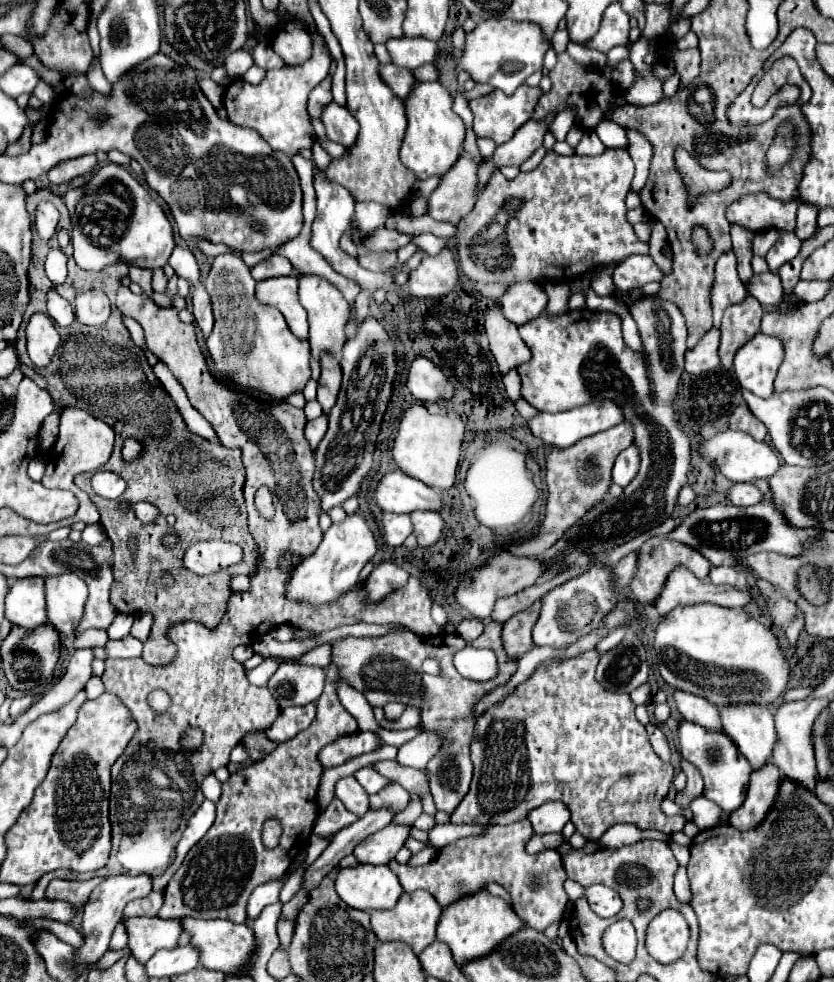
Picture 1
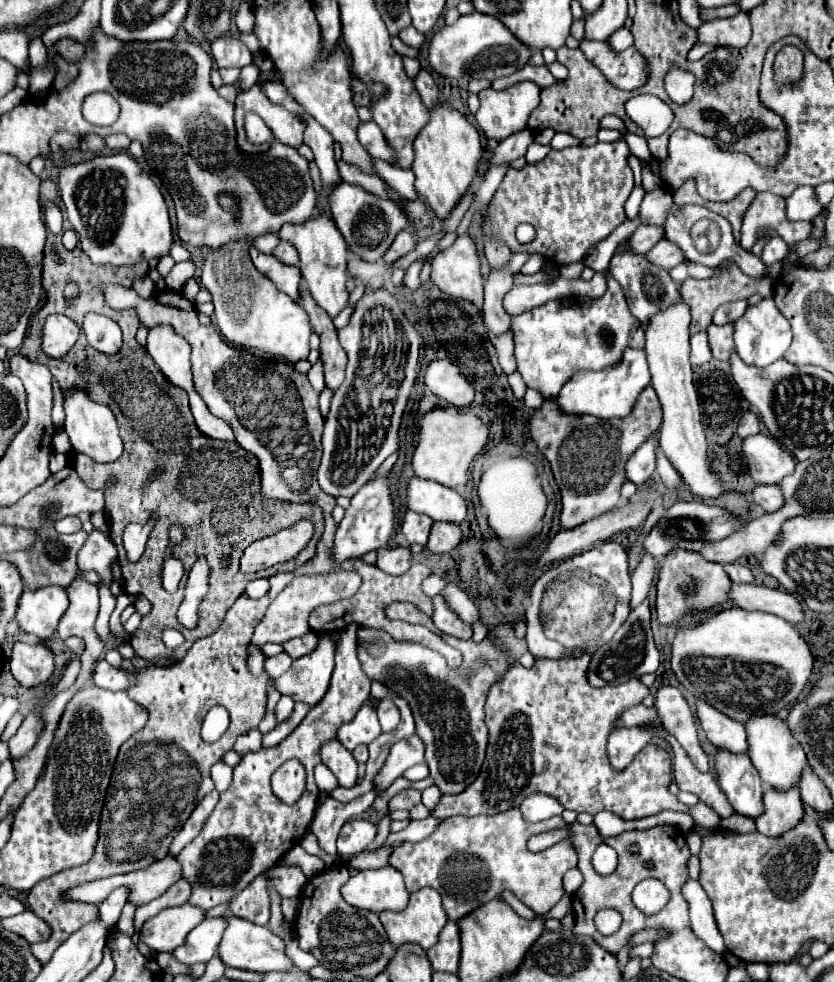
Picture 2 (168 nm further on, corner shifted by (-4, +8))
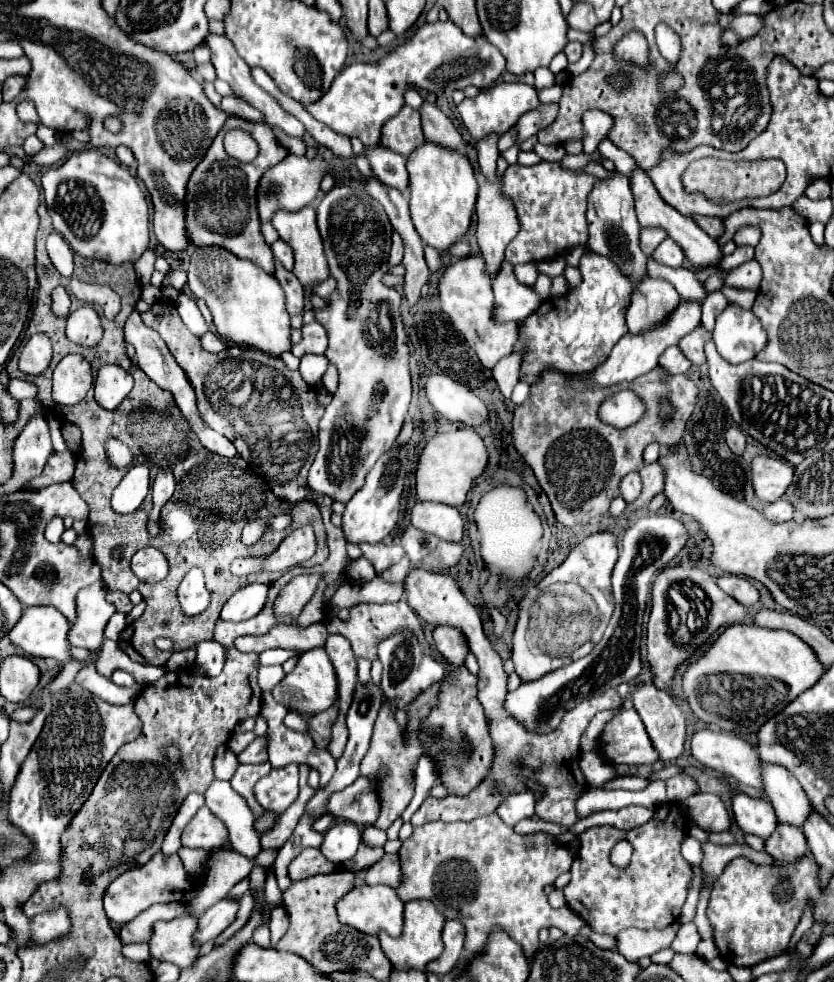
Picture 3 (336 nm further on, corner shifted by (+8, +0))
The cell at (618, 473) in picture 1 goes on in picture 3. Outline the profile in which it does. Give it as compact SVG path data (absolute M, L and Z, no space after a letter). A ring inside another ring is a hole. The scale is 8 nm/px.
M628 473L628 475L622 479L622 483L620 483L620 493L622 493L624 501L626 501L626 503L636 501L638 495L640 495L640 491L642 491L640 475L638 475L638 473Z

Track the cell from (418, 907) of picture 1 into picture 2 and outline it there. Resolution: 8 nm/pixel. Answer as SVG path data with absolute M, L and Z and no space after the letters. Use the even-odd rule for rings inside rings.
M424 887L416 893L410 893L410 901L408 901L406 909L402 909L402 911L382 911L380 913L380 921L382 921L382 925L388 933L388 939L394 945L418 943L422 949L430 949L438 941L438 933L446 925L446 919L448 917L442 909L442 899L438 895L438 891L434 891L432 887Z

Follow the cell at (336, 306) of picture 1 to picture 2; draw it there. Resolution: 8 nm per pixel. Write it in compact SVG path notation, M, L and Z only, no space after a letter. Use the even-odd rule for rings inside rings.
M318 215L300 225L286 223L280 229L280 239L292 241L292 245L296 245L296 251L300 253L300 271L306 289L310 291L312 299L334 319L348 305L348 289L346 289L348 247L342 233L336 229L334 221Z

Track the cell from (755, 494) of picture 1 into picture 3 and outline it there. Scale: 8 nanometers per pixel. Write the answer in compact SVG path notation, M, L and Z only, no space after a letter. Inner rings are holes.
M782 497L780 501L772 503L770 507L766 507L766 517L772 521L772 523L784 523L784 521L792 521L796 517L796 509L794 505Z

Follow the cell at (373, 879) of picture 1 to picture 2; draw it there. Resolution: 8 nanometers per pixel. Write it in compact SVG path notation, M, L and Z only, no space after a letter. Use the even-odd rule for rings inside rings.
M390 865L358 871L342 887L342 897L358 909L370 909L376 913L384 909L400 911L408 903L402 873Z

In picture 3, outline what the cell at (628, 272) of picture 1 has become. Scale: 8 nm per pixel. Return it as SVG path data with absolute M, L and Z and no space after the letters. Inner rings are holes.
M670 237L664 239L658 249L654 251L652 255L656 261L664 263L664 265L670 265L670 267L680 267L682 261L684 261L684 251L680 249L680 245L676 245L676 241L672 241Z

